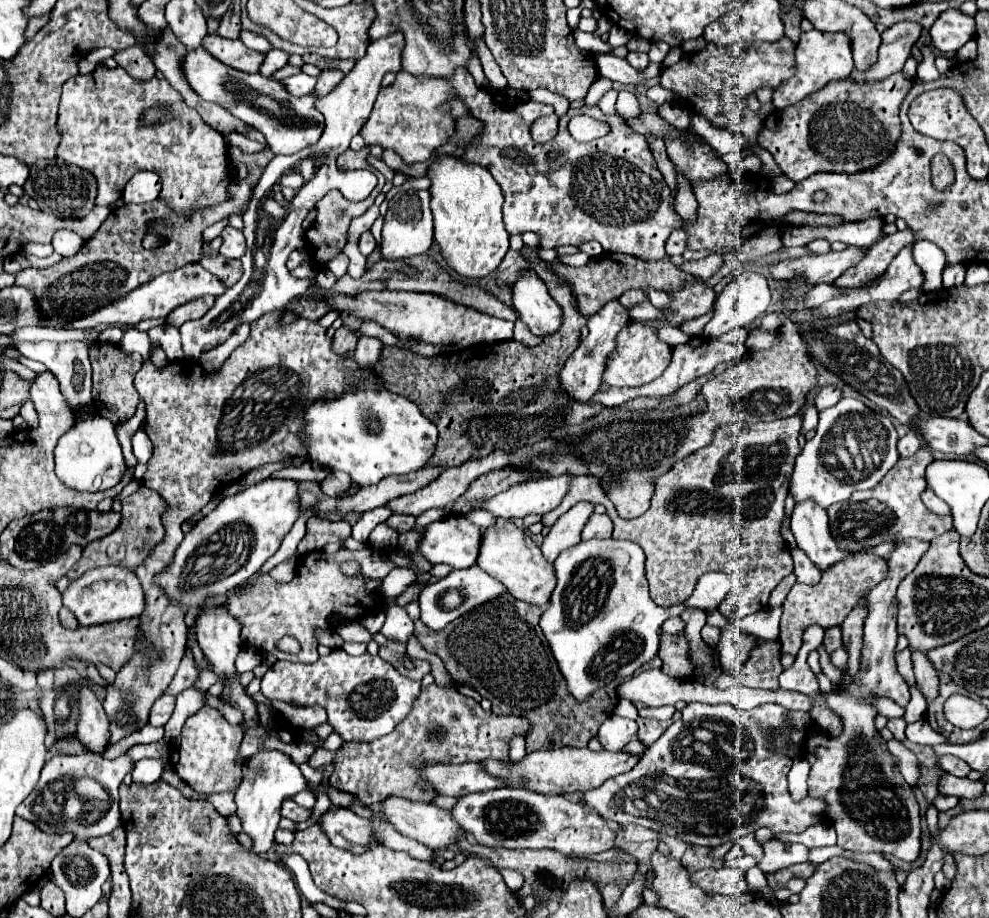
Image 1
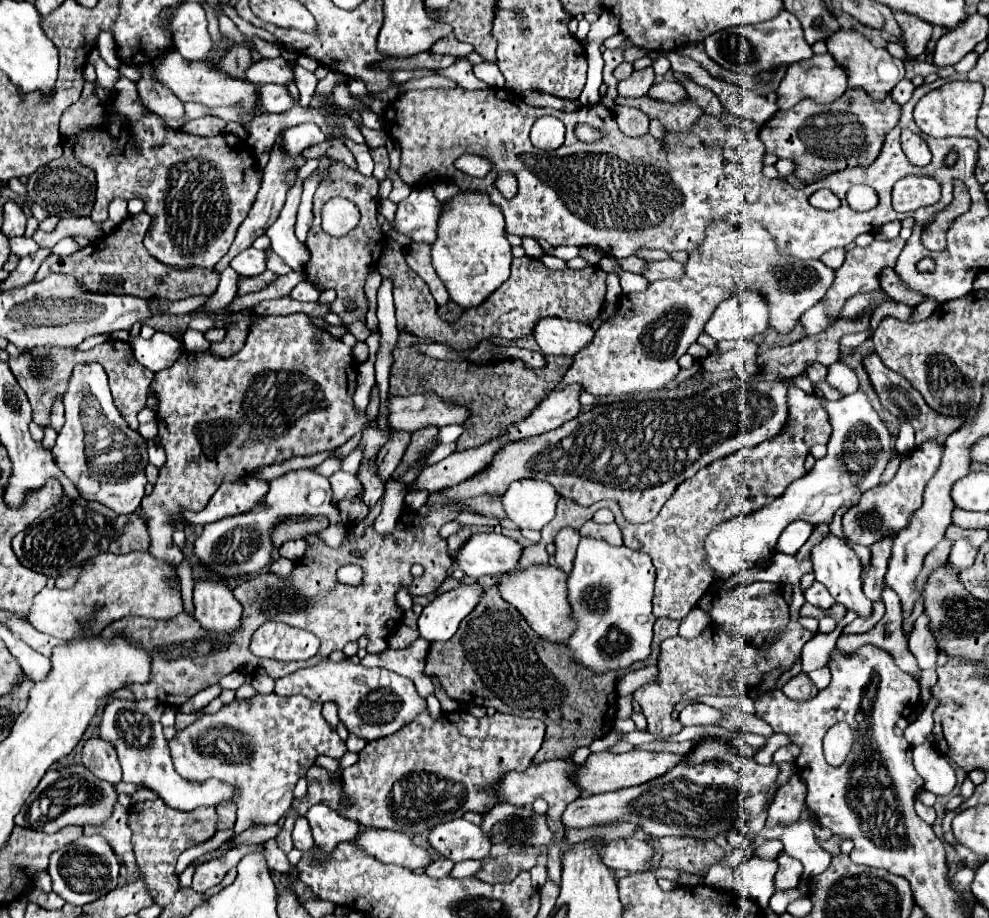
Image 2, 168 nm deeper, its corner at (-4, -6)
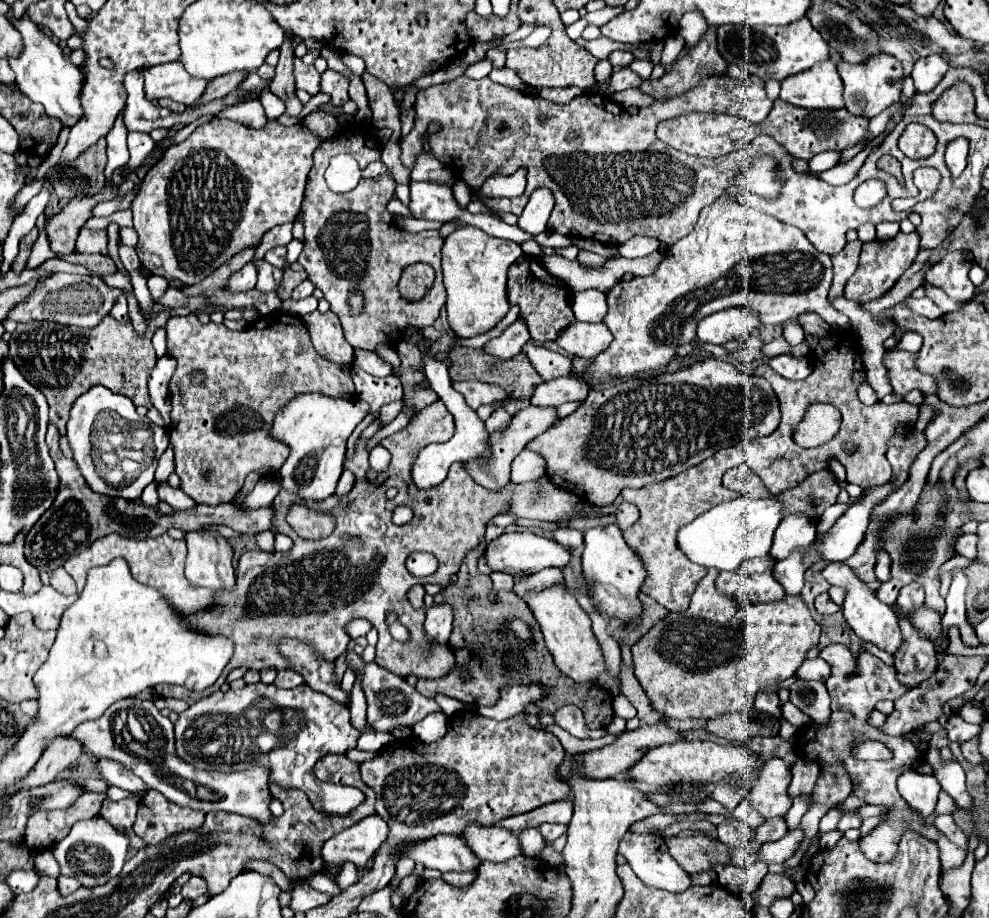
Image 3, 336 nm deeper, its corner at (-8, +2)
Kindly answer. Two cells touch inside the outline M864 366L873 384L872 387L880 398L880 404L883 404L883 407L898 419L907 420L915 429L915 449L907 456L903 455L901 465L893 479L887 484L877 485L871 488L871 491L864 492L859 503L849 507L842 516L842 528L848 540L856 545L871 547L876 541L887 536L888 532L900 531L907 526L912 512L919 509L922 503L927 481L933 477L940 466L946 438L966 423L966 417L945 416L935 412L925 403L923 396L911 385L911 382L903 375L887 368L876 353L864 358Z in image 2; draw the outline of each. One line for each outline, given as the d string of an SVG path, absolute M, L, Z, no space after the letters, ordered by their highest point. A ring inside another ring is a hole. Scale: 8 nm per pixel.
M876 353L864 358L864 366L870 382L873 384L872 387L880 398L880 404L883 404L883 407L897 416L898 419L907 420L915 429L915 449L922 447L923 443L928 442L928 440L936 440L936 443L944 445L946 438L966 423L966 417L945 416L935 412L925 403L923 396L911 385L911 382L903 375L887 368Z
M928 440L919 449L903 455L901 465L895 476L887 484L877 485L871 491L864 492L858 504L849 507L842 516L844 534L856 545L871 547L876 541L882 540L891 531L900 531L911 520L912 512L919 509L922 503L923 491L927 481L933 477L940 466L944 445L936 440Z

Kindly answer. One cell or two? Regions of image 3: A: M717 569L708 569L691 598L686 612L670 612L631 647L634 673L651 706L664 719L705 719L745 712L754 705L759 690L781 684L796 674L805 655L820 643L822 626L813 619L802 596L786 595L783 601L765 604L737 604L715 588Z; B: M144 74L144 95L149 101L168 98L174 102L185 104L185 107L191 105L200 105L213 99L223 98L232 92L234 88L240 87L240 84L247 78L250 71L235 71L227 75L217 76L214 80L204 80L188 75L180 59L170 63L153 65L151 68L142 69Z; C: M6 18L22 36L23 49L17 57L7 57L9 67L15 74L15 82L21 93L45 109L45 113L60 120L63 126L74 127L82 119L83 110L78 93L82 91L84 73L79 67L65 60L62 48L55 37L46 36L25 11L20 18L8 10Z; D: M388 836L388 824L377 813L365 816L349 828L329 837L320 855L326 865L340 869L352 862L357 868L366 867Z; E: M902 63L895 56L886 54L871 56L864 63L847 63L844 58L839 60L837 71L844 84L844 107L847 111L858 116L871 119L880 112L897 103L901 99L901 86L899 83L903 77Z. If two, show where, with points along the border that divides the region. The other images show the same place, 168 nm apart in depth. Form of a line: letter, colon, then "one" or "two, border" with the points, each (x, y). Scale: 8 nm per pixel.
A: one
B: two, border (209, 81), (203, 94), (194, 104)
C: one
D: one
E: one

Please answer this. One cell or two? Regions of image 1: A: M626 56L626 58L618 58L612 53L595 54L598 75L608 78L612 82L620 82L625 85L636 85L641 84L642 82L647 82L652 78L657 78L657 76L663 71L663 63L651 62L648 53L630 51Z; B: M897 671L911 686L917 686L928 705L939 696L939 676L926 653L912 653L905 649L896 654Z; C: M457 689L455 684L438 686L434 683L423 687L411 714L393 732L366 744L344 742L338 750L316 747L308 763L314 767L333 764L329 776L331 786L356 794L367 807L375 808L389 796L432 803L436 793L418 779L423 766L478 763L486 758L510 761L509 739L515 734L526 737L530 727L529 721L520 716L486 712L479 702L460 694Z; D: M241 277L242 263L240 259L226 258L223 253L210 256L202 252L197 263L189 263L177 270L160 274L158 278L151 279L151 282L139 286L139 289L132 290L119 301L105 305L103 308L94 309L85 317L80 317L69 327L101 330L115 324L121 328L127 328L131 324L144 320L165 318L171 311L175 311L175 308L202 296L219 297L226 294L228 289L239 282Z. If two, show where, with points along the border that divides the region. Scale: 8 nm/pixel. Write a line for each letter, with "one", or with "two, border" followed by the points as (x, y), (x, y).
A: two, border (626, 58), (636, 69), (644, 68), (649, 60)
B: two, border (912, 653), (911, 663), (916, 685)
C: one
D: two, border (195, 263), (213, 273), (229, 287)

